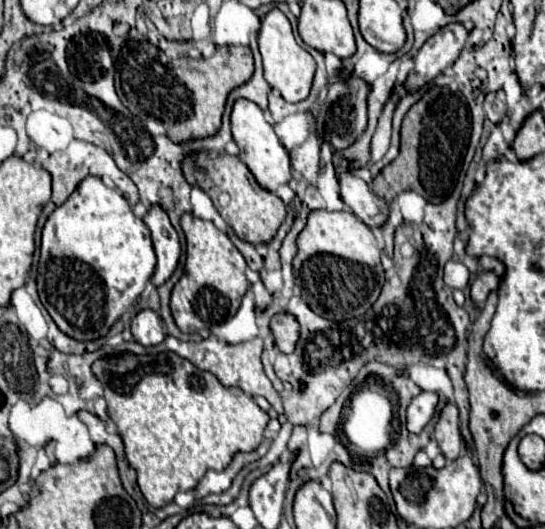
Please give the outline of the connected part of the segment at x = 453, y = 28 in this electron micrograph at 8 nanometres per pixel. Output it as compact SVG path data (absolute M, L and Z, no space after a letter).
M453 22L443 26L417 52L415 70L407 78L407 86L419 88L431 82L437 74L441 74L449 64L453 64L459 58L467 38L469 30L465 28L465 24Z

